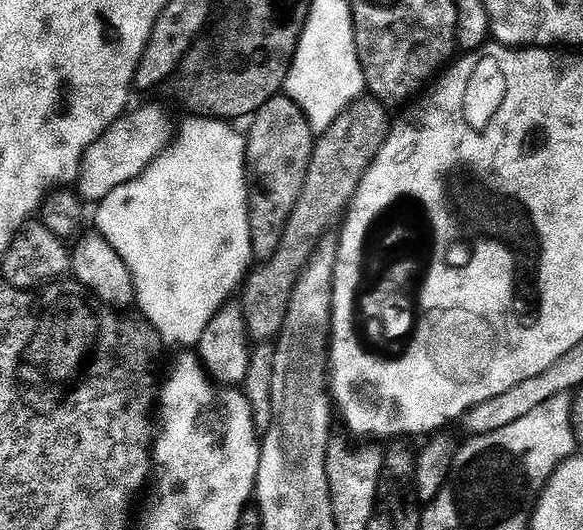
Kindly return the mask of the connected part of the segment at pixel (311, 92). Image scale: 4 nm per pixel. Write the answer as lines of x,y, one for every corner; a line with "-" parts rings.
335,17
324,22
308,18
296,47
282,92
303,111
314,136
322,136
346,109
366,94
367,83
356,45
356,33
351,34
351,47
341,43
341,23

